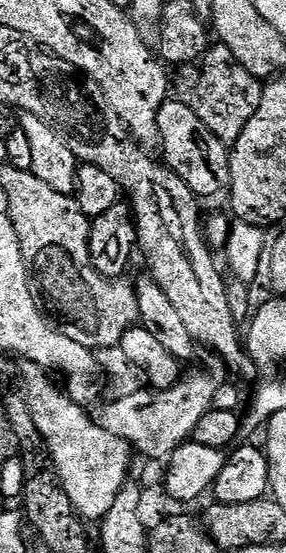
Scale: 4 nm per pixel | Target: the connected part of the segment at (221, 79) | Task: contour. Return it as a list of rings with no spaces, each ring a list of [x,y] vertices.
[[[218,43],[212,44],[203,54],[199,67],[193,100],[195,114],[201,123],[205,123],[205,127],[209,127],[209,131],[213,131],[213,135],[217,135],[217,139],[221,139],[221,143],[229,147],[235,145],[237,139],[241,139],[241,131],[245,131],[245,123],[249,123],[257,107],[261,107],[264,82],[249,75],[249,71],[237,63],[237,55],[233,55],[229,47]]]

